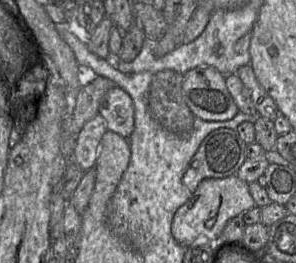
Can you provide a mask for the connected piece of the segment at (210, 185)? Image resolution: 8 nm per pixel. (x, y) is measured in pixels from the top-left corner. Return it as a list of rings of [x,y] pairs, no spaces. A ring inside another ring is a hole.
[[[235,175],[226,178],[207,178],[200,182],[192,197],[175,213],[172,235],[184,247],[215,245],[232,218],[256,206],[249,191],[249,184]]]

